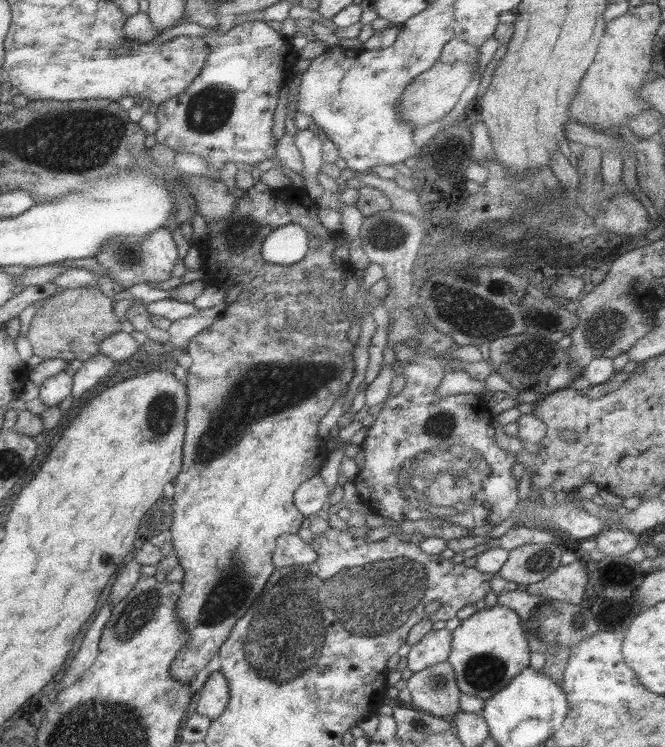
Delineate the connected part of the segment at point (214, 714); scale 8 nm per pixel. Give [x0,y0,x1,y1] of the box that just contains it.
[196,670,230,721]

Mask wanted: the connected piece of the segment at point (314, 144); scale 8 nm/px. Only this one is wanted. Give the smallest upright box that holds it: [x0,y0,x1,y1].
[295,129,325,201]

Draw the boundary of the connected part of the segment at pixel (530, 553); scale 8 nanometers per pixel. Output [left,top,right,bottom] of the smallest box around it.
[499,542,562,585]

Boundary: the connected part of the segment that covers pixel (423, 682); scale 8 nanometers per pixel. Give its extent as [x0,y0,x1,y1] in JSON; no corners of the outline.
[407,660,461,717]

